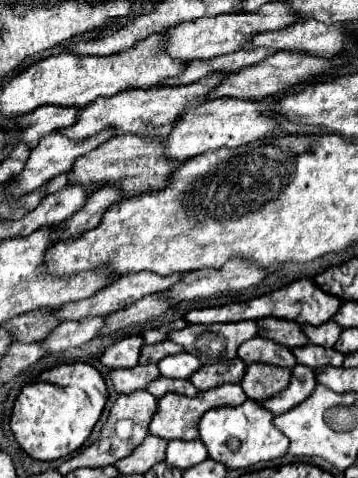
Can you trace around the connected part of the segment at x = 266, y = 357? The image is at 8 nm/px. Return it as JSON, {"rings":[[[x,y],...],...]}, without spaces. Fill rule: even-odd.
{"rings":[[[254,337],[246,341],[242,347],[238,347],[238,357],[244,359],[246,365],[254,363],[268,363],[268,365],[278,365],[278,367],[288,367],[292,369],[296,365],[296,357],[292,351],[284,345],[278,345],[270,339]]]}

